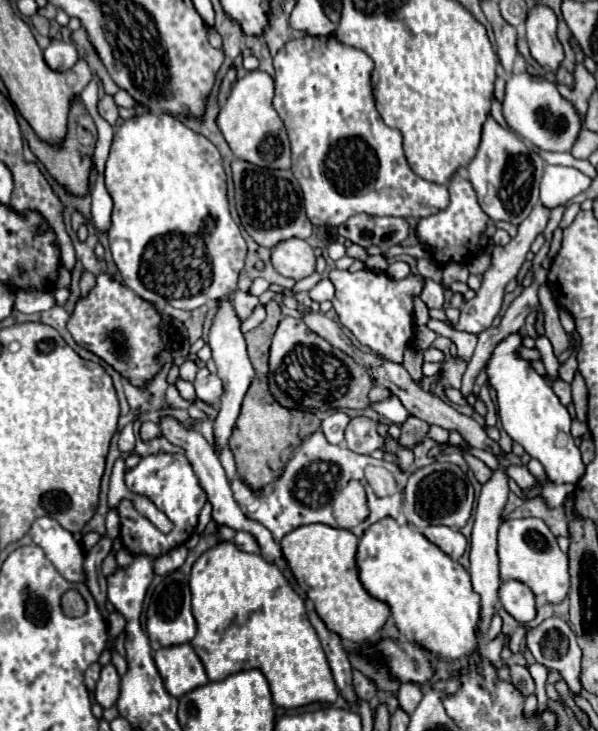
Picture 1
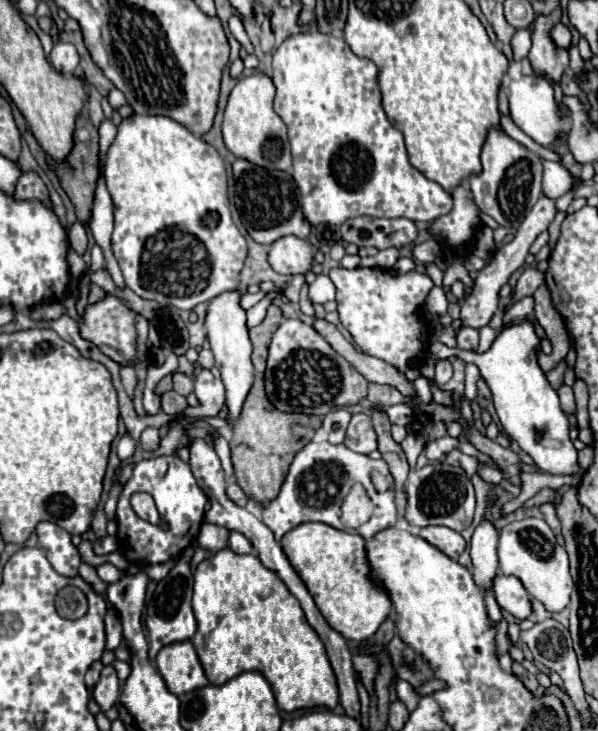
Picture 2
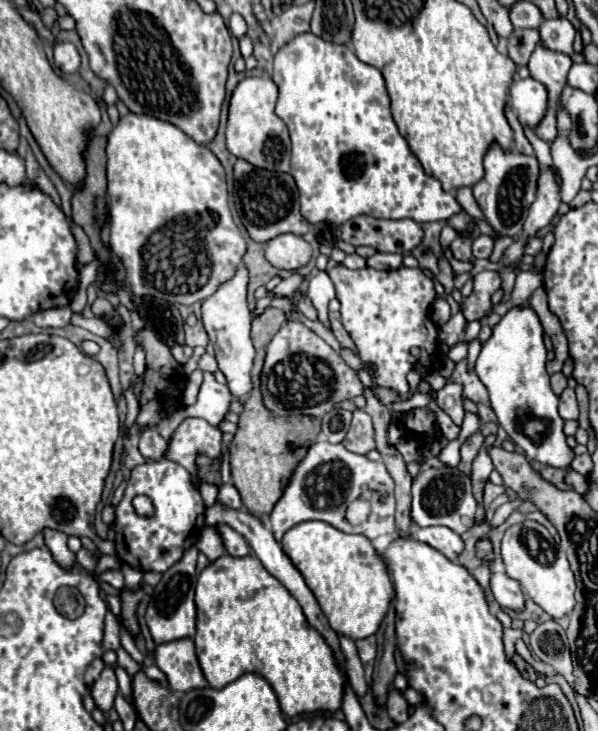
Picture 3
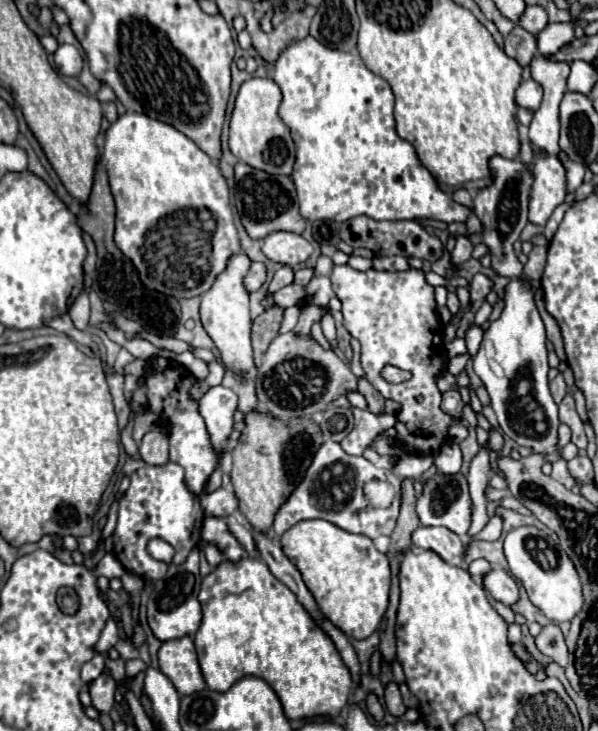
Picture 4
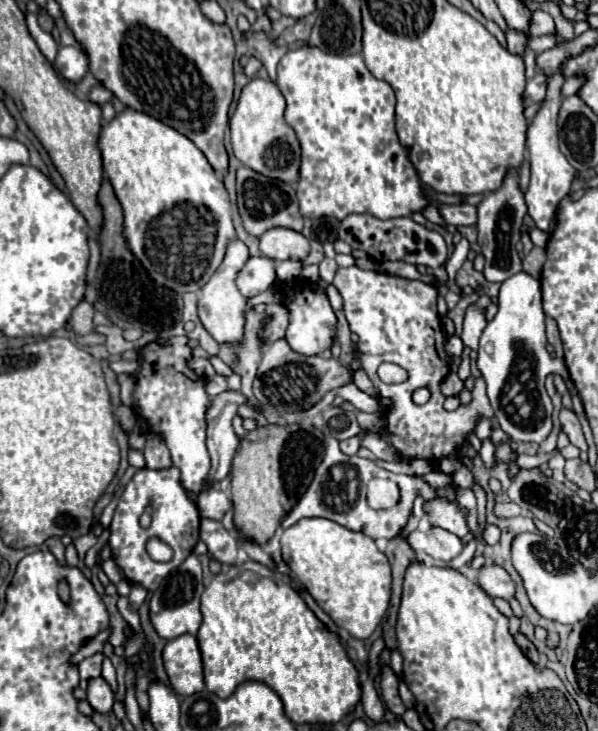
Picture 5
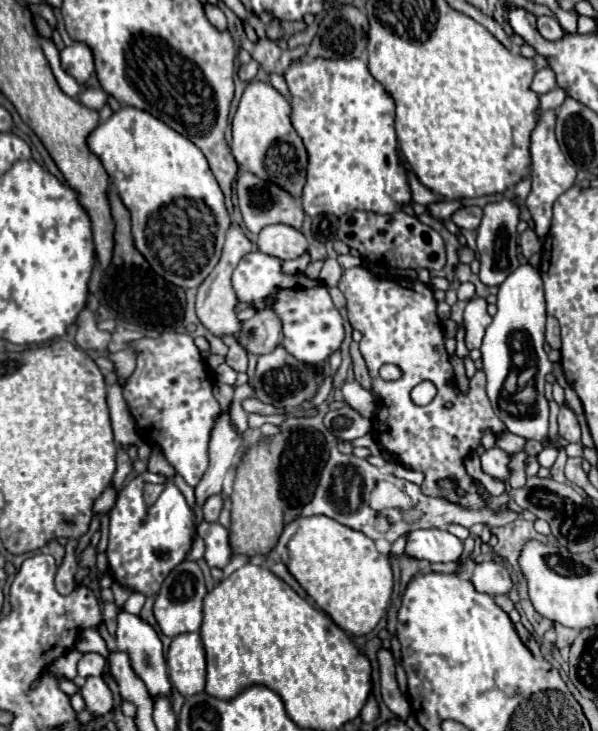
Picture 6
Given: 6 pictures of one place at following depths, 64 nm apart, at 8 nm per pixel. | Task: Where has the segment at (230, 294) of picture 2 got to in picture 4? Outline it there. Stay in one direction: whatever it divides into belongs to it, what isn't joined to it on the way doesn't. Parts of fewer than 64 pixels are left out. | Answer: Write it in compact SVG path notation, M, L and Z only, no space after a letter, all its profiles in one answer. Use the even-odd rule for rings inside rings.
M236 252L228 258L228 268L216 276L212 288L202 294L200 318L220 350L220 360L236 374L244 374L254 366L252 344L250 344L250 314L248 314L248 292L242 286L242 278L250 268L250 258L244 252Z

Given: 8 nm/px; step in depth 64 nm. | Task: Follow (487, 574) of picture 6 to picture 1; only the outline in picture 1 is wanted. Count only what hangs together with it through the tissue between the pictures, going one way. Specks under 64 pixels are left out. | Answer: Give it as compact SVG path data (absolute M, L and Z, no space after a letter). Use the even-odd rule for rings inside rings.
M502 580L500 582L500 604L520 624L528 624L536 616L534 594L528 586L520 584L518 580Z

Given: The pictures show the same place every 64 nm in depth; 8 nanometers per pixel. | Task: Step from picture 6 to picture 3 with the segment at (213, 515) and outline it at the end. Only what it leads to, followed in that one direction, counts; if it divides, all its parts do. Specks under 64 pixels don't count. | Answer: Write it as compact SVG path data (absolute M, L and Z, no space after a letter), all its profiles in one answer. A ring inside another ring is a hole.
M224 484L224 486L220 486L216 500L220 500L220 504L224 504L226 508L242 508L240 494L238 494L238 490L236 490L232 484Z

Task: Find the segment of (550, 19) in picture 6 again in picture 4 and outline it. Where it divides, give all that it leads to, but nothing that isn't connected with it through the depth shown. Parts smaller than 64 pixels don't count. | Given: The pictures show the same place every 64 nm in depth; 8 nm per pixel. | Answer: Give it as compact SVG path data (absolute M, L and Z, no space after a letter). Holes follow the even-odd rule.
M526 6L526 12L520 18L518 26L522 26L524 30L528 30L530 34L538 36L548 26L548 14L540 6Z

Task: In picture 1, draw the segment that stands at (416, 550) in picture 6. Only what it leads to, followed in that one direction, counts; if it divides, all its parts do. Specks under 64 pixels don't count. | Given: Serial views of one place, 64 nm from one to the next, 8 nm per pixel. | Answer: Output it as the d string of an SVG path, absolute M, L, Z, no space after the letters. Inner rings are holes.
M428 526L422 530L422 534L442 552L446 552L452 560L458 560L468 546L466 538L458 530L452 530L448 526Z

